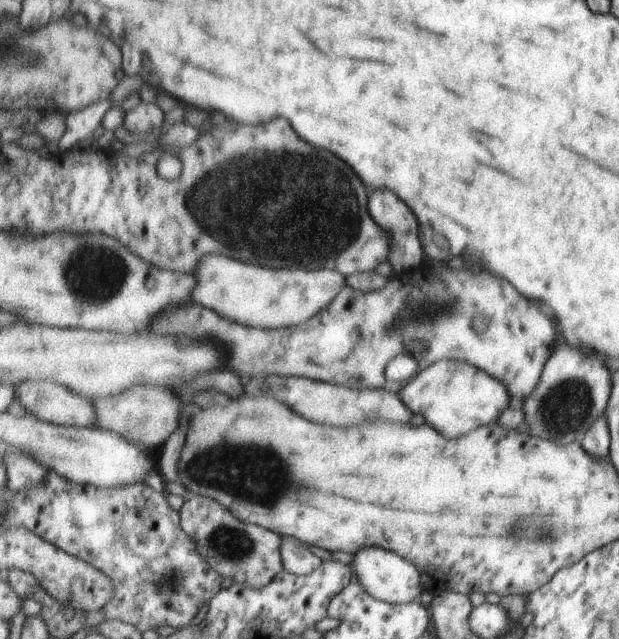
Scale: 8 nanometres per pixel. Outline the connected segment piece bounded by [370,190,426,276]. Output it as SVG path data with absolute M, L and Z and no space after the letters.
M376 192L370 200L370 208L372 208L372 216L374 220L386 230L387 234L392 236L391 238L391 254L389 256L389 262L396 268L396 272L400 276L400 272L406 272L410 270L413 273L415 269L420 269L423 266L424 256L424 246L422 246L422 240L420 240L420 222L414 214L414 210L402 202L394 192Z

